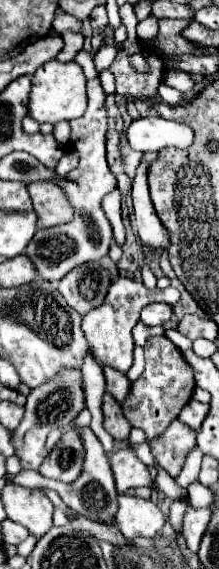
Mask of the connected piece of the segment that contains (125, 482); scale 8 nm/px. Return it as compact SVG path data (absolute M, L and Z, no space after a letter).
M131 449L117 451L109 457L111 471L115 477L117 493L125 493L127 489L135 489L141 485L151 485L153 477L149 475L149 467L141 463Z

